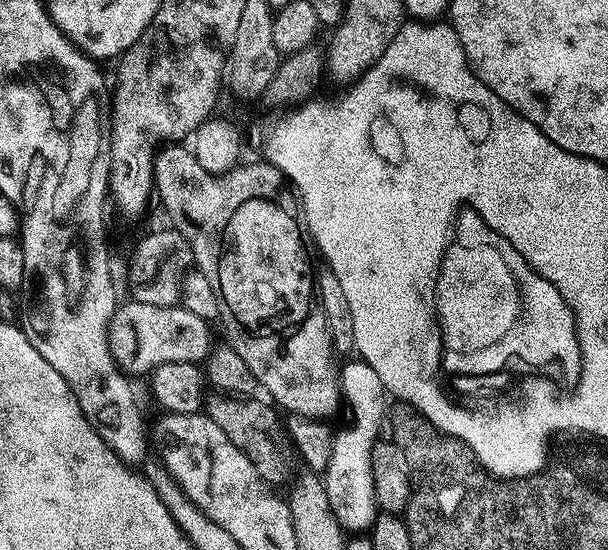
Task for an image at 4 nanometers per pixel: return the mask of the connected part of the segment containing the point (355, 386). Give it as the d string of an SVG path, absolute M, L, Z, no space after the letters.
M353 358L341 372L339 369L338 379L346 408L352 411L352 425L345 432L335 433L330 466L322 473L322 479L330 510L338 518L341 528L352 534L364 534L375 524L378 515L374 474L368 459L372 457L372 434L379 430L380 422L386 418L386 393L382 378L378 378L374 371L374 364L359 358Z

